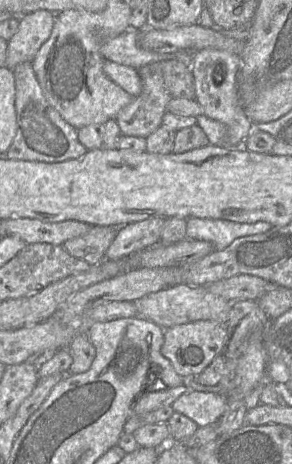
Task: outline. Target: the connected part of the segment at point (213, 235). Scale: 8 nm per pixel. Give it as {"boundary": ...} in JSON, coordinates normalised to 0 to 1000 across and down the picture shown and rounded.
{"boundary":[[[647,470],[637,513],[719,522],[750,541],[781,532],[805,515],[897,504],[932,489],[918,478],[818,481],[760,472]]]}

